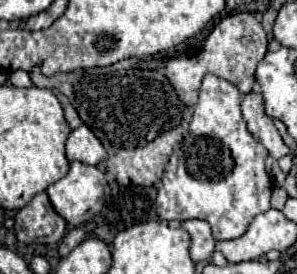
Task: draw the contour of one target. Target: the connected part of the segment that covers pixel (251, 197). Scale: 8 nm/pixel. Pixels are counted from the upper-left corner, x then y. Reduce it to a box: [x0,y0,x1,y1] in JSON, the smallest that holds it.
[156,75,272,241]

